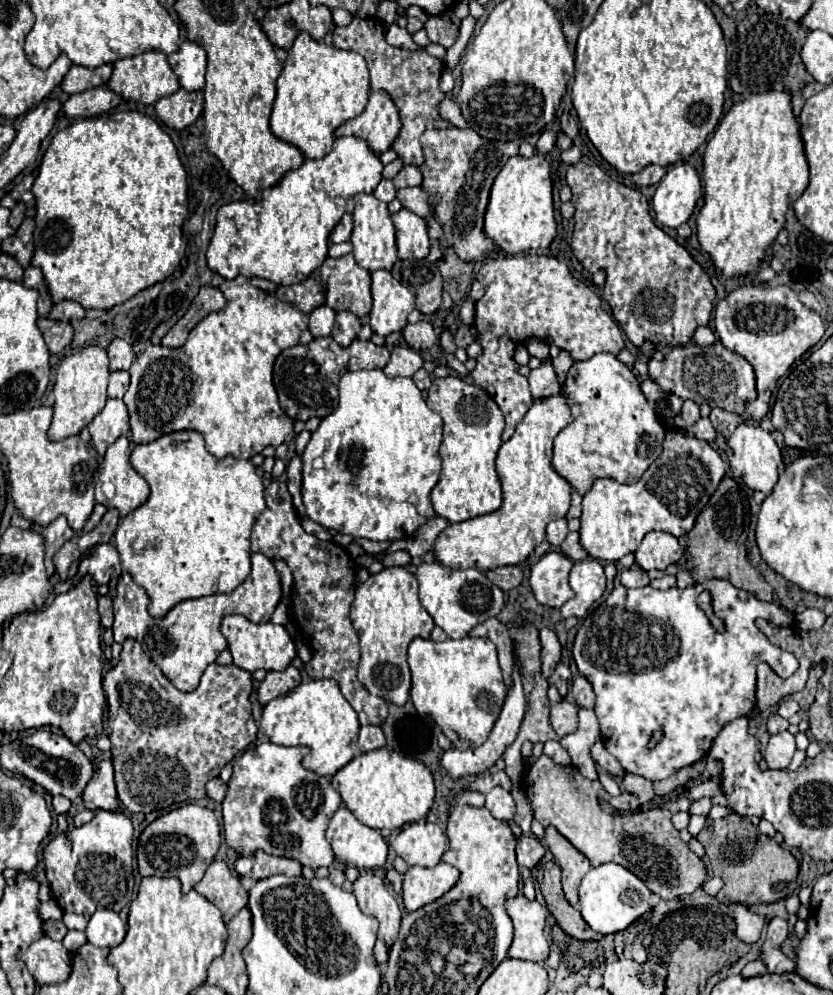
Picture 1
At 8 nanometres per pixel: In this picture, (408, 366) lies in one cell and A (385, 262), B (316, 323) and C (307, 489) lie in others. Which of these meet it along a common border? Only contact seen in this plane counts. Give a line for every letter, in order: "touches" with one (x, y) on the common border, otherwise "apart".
A: apart
B: apart
C: touches (394, 377)

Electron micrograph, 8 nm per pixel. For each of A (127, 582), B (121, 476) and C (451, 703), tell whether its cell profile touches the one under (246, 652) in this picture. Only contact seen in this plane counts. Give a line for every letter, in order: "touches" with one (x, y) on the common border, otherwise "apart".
A: touches (240, 615)
B: apart
C: apart

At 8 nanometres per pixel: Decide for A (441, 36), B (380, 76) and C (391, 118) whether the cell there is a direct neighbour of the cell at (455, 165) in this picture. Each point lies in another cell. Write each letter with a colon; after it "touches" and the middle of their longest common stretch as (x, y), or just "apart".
A: apart
B: touches (421, 143)
C: apart

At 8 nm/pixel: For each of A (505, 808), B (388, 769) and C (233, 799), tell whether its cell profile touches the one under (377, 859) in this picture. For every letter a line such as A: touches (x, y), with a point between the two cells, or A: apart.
A: apart
B: touches (358, 819)
C: touches (325, 834)

